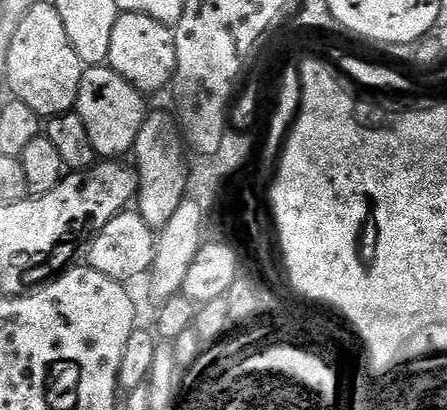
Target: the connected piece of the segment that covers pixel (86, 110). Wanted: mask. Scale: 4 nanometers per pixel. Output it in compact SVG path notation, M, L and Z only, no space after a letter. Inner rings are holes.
M107 64L85 68L74 112L89 132L90 143L94 143L97 158L124 159L133 152L135 140L150 112L149 106L144 106L144 101L145 94L126 83L126 79L122 79L122 75L118 75Z

